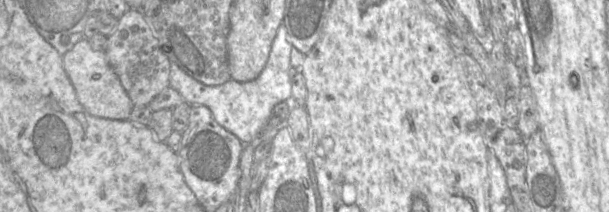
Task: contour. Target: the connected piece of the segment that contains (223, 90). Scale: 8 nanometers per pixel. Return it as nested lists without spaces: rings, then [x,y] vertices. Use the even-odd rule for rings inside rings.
[[[283,22],[272,42],[268,60],[260,75],[249,82],[229,80],[221,85],[205,85],[189,76],[176,64],[171,63],[169,87],[178,91],[186,103],[204,105],[210,109],[215,120],[238,137],[245,145],[255,145],[265,129],[274,107],[292,96],[290,56],[293,45]]]

